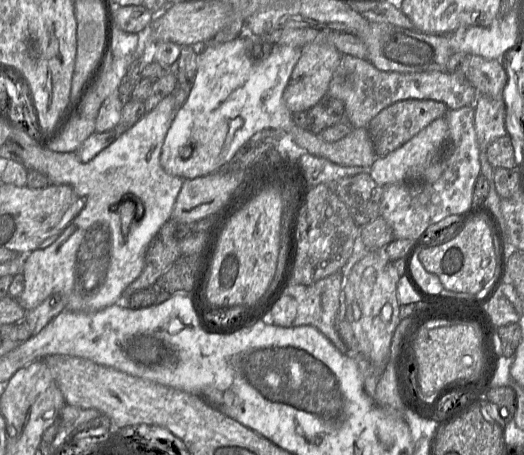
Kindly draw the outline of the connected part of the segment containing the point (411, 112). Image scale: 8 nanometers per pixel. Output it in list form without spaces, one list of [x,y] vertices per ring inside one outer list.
[[[407,99],[386,107],[367,125],[377,156],[387,155],[401,147],[432,121],[445,116],[448,111],[445,103],[429,99]]]

